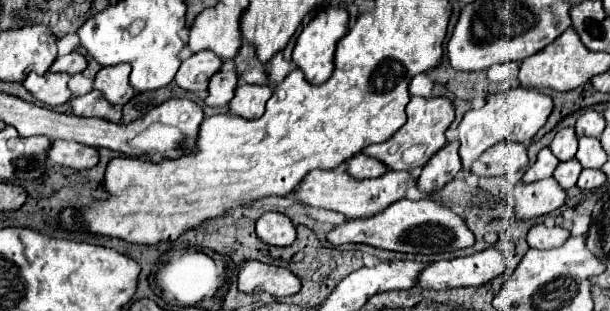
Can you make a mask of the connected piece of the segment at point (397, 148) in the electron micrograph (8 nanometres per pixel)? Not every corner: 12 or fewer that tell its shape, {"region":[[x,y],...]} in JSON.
{"region":[[413,96],[407,122],[363,154],[409,170],[403,152],[425,146],[423,162],[445,146],[455,110],[447,98]]}

